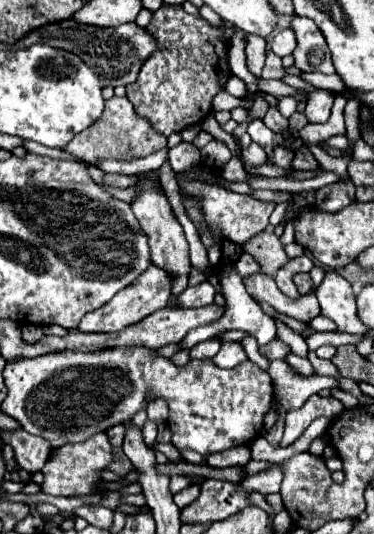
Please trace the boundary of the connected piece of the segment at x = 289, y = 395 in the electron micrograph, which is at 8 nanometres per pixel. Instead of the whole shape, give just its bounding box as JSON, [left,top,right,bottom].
[268,360,338,410]

